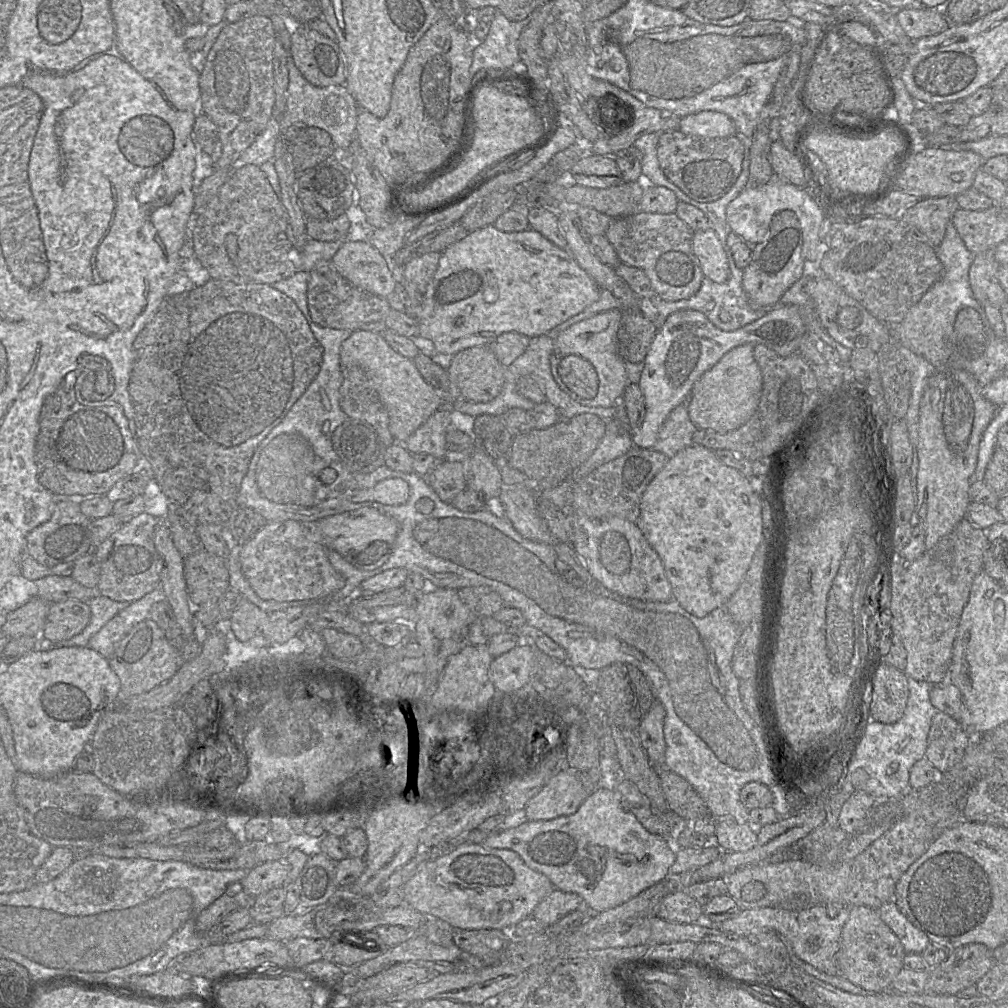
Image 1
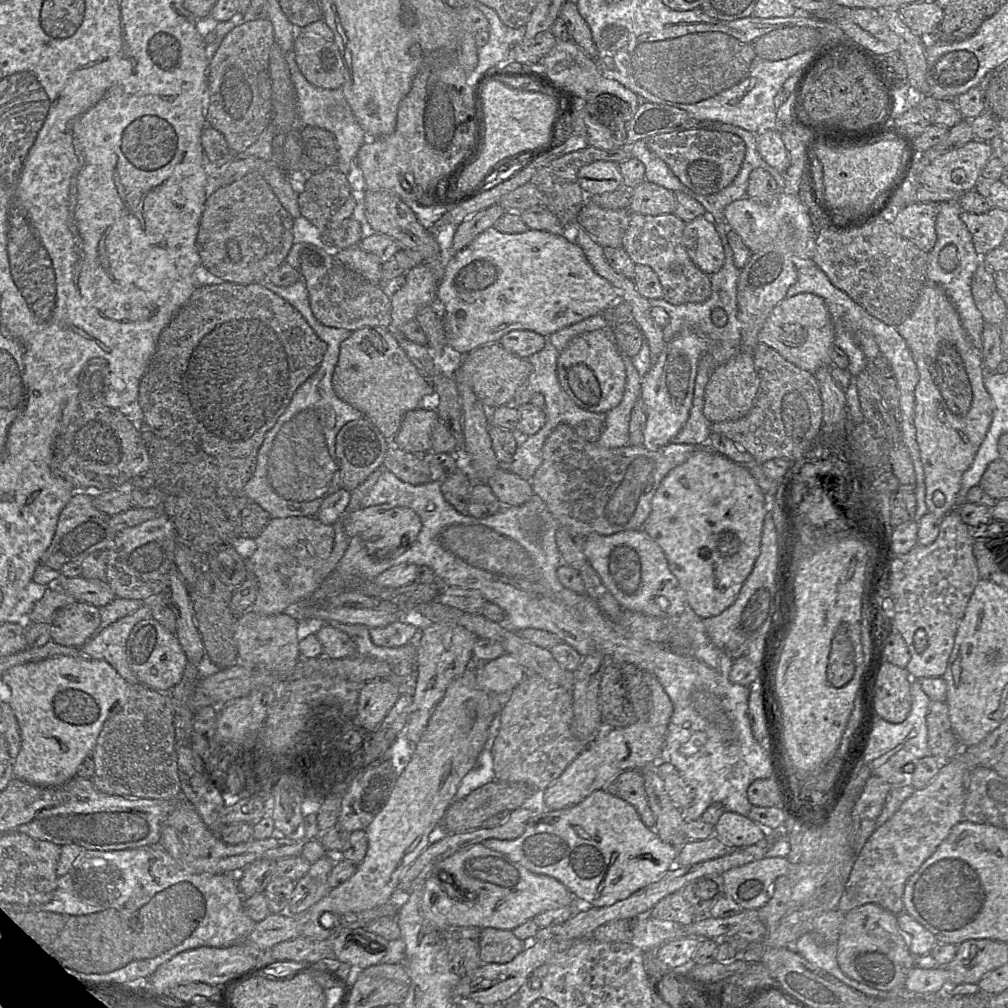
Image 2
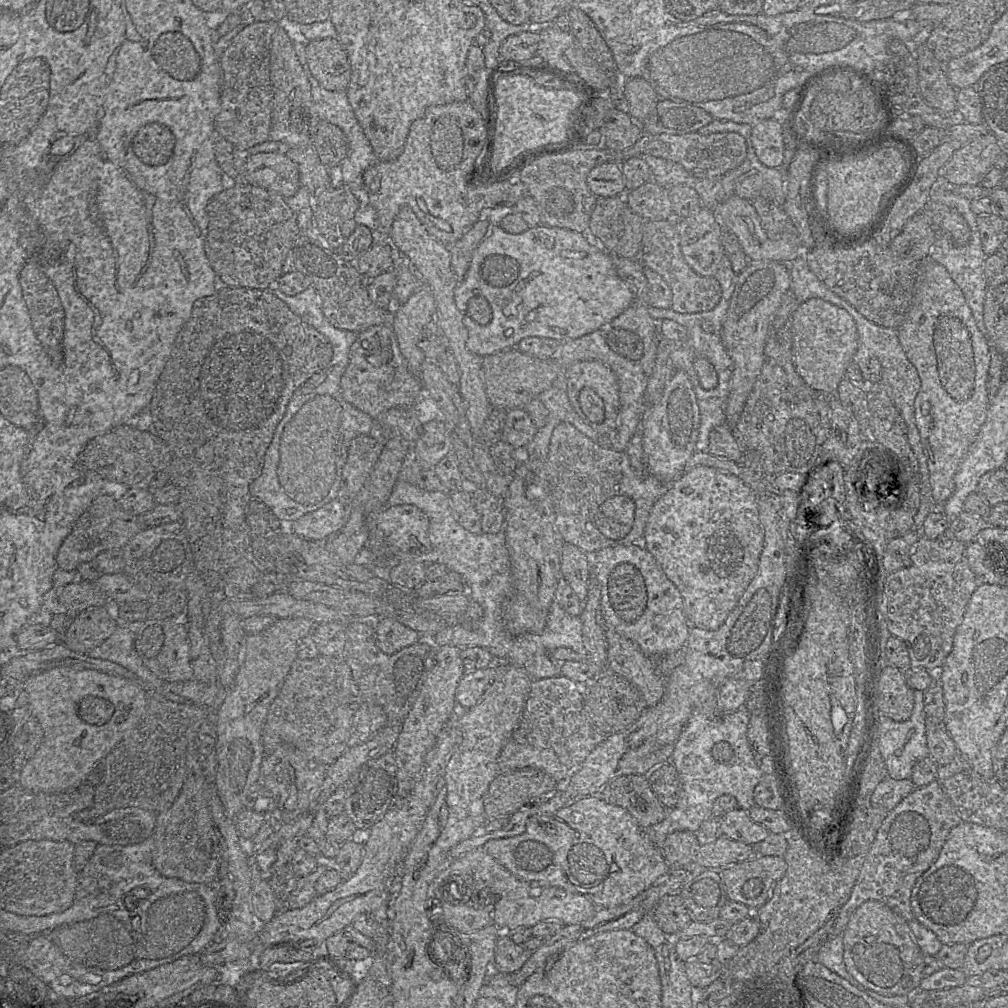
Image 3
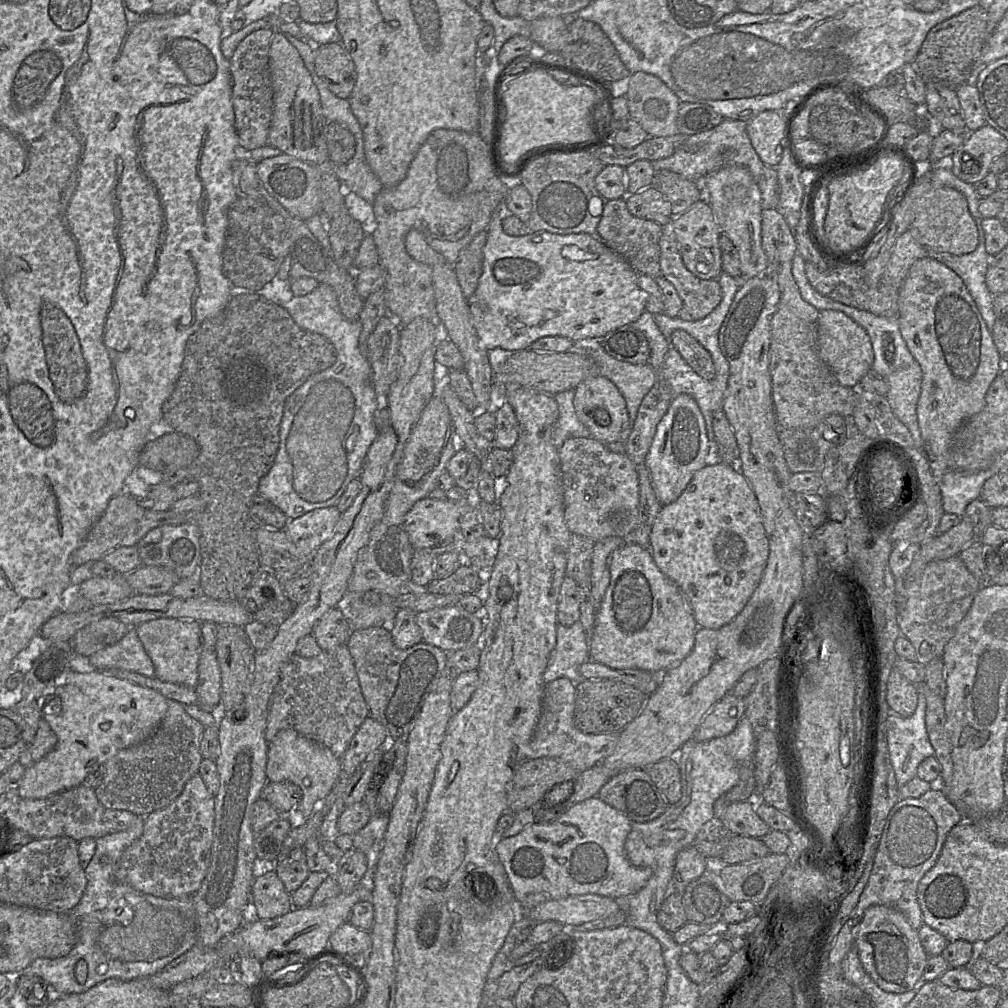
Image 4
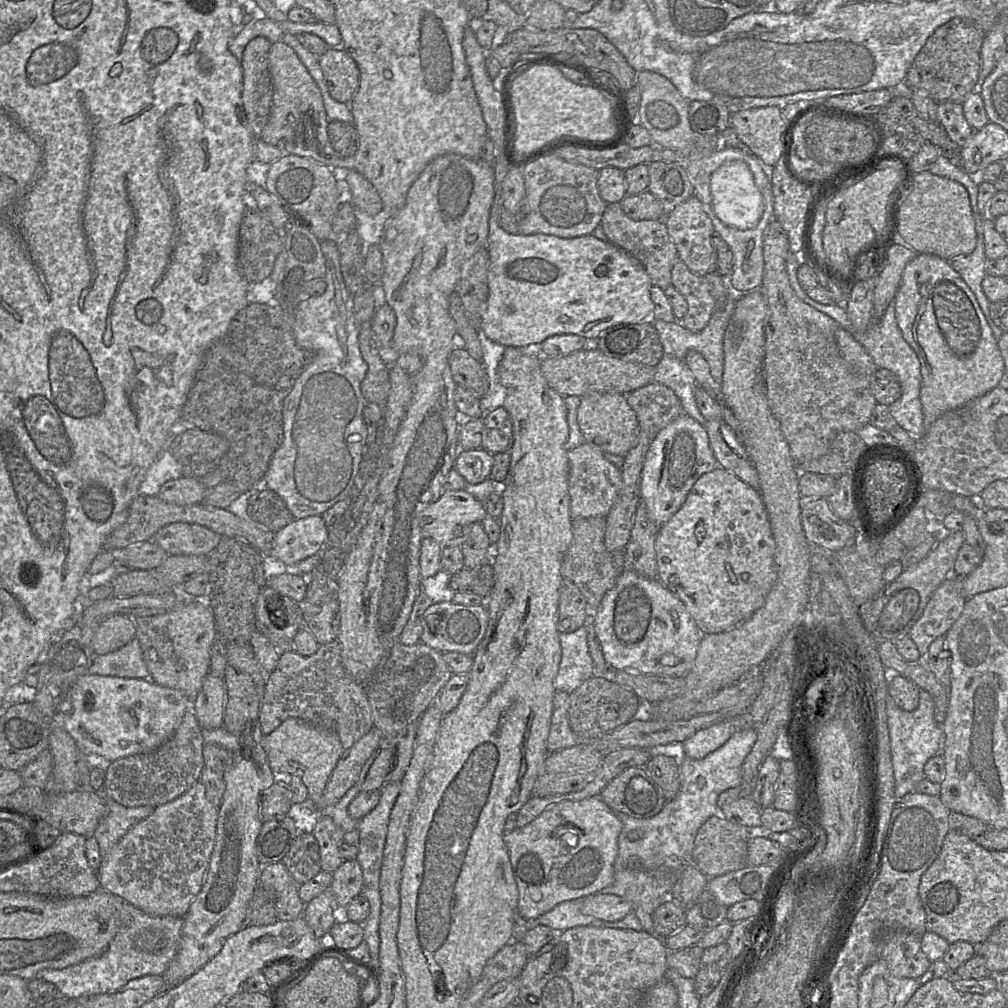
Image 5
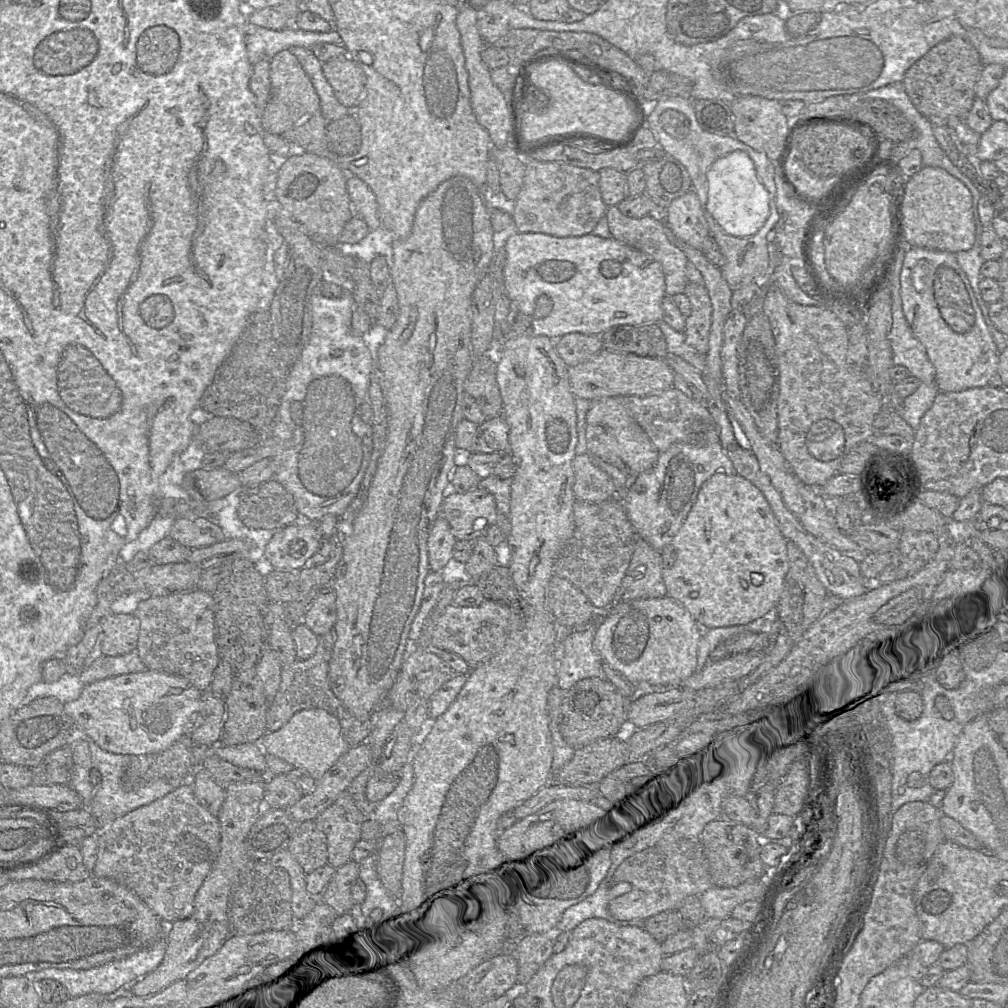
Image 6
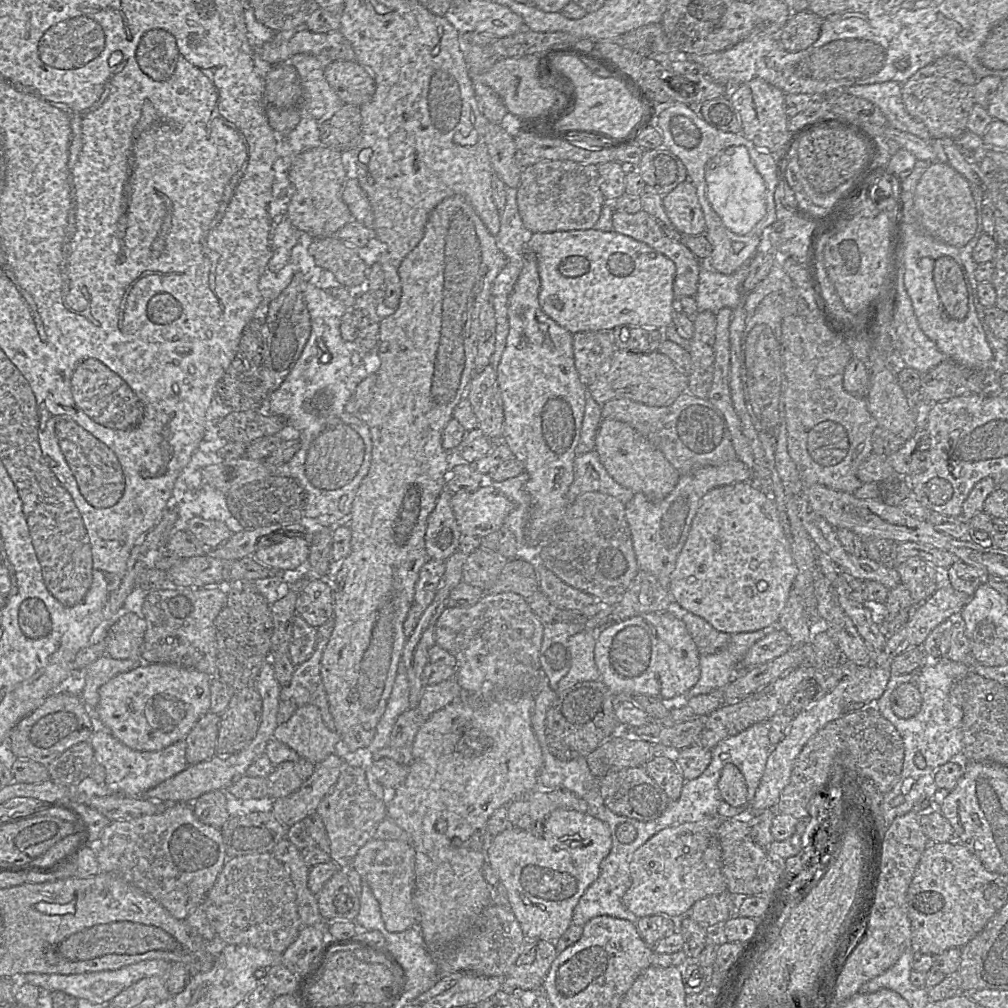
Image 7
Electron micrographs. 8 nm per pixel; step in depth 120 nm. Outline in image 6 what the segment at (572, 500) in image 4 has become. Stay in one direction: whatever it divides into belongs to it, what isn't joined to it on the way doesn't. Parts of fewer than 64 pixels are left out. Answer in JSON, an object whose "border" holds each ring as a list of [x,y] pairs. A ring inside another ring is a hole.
{"border":[[[590,454],[576,455],[573,471],[576,500],[598,503],[615,496],[616,488],[611,477],[592,462]]]}

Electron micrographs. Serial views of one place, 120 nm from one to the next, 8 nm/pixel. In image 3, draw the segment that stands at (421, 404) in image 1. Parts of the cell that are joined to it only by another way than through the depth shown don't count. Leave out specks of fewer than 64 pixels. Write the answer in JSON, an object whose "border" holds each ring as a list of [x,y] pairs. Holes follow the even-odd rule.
{"border":[[[386,324],[371,326],[358,334],[350,348],[349,364],[340,386],[343,398],[373,419],[392,408],[414,407],[424,390],[420,377],[409,370],[392,327]]]}

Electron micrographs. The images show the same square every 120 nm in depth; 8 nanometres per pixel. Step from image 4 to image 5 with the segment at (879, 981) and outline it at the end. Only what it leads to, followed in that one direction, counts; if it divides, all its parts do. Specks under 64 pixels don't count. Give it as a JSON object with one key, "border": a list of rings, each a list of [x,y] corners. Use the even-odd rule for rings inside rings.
{"border":[[[906,930],[886,933],[882,939],[882,958],[897,978],[918,978],[931,962],[920,947],[920,937]]]}

